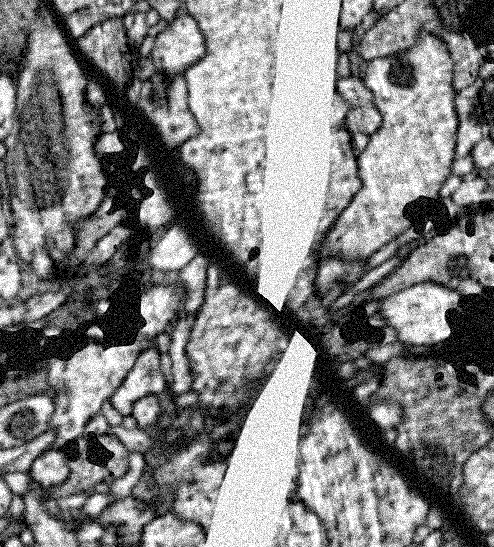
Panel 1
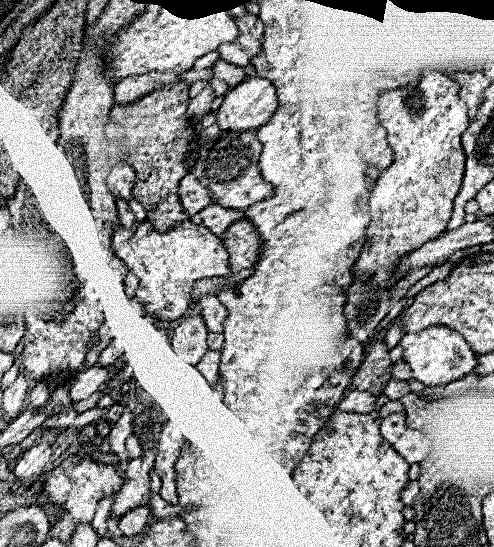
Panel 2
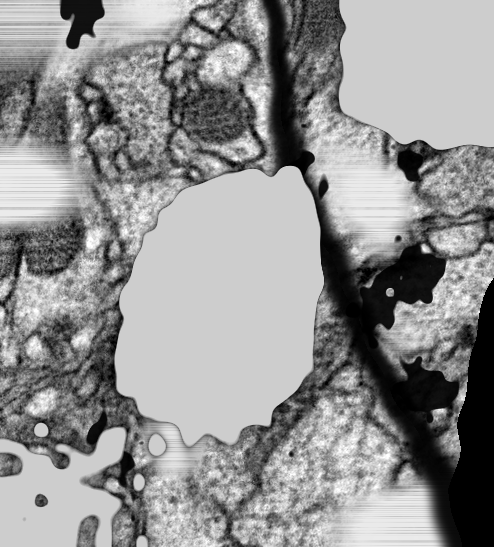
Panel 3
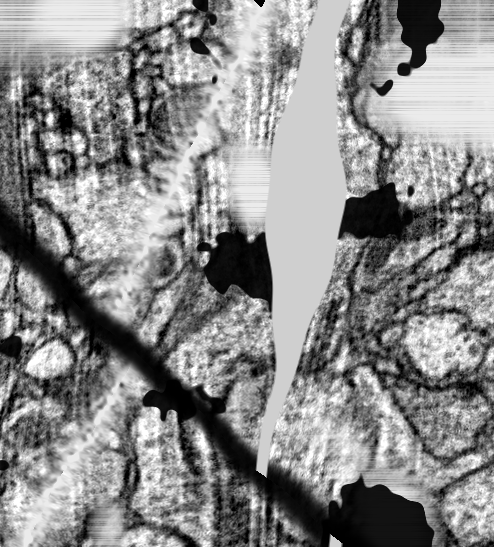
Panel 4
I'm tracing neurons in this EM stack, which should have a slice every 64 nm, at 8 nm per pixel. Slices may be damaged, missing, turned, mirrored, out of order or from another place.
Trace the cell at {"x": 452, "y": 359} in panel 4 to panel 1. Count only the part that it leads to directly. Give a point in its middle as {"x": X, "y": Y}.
{"x": 433, "y": 316}

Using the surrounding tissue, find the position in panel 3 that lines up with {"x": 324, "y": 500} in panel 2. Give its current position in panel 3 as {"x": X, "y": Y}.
{"x": 294, "y": 490}

